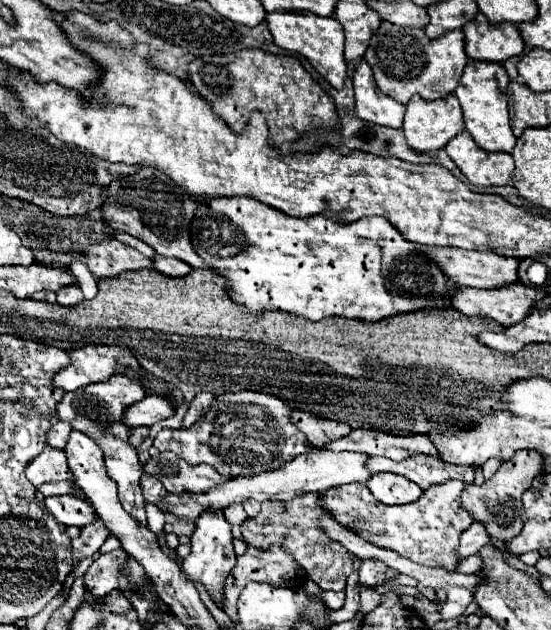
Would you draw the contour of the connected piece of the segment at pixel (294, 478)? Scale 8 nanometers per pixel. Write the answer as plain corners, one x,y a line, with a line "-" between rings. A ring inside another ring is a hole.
311,451
305,455
295,457
285,467
275,471
263,471
249,477
233,477
225,483
213,487
213,491
207,493
181,493
173,495
167,493
165,499
157,505
163,513
173,513
179,519
195,521
203,511
219,511
229,507
231,503
243,503
247,499
255,501
289,501
303,493
319,493
331,487
339,487
345,483
365,483
371,473
367,469
369,455
361,453
333,453
333,451

